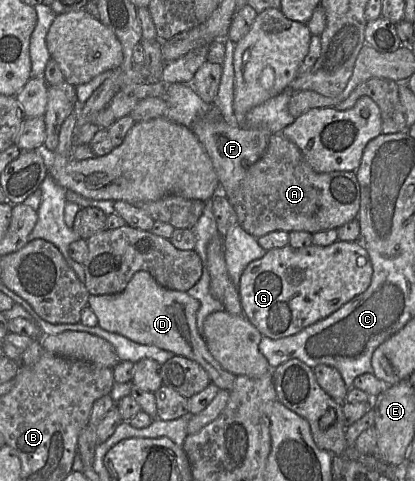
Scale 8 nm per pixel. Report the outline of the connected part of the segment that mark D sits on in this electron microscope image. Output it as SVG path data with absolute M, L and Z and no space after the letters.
M138 271L120 293L90 294L88 306L96 314L97 325L102 329L123 335L136 343L156 346L177 356L189 358L207 371L210 381L219 389L232 389L236 376L223 369L209 352L197 325L200 302L187 292L165 288L149 272Z

